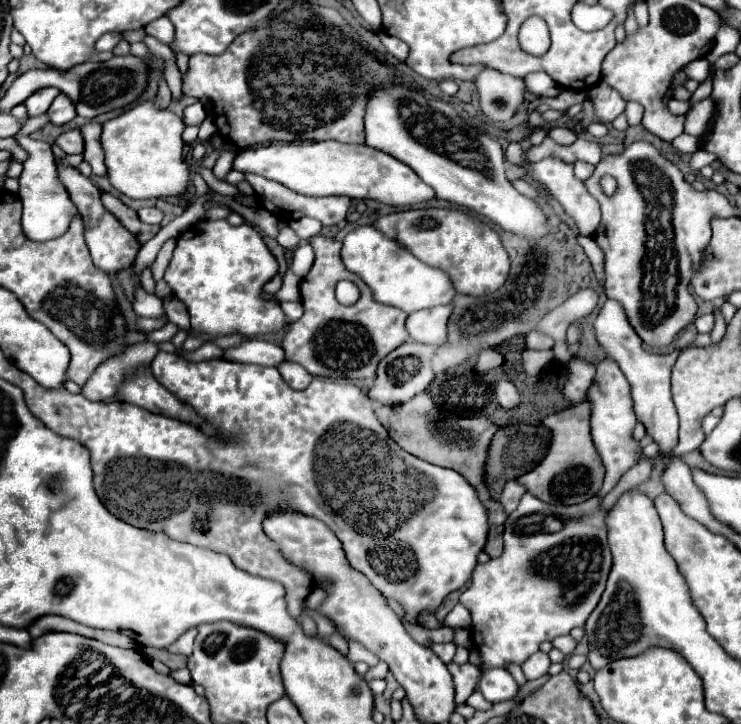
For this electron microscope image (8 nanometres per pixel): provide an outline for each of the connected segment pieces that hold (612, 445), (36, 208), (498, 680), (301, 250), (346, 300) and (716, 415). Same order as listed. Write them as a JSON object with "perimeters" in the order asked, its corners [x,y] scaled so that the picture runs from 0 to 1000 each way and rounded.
{"perimeters":[[[[818,492],[812,500],[807,500],[807,511],[802,519],[802,530],[794,539],[794,555],[799,558],[799,608],[812,630],[812,638],[818,644],[818,660],[815,663],[837,663],[837,657],[850,649],[866,630],[866,616],[861,608],[853,605],[853,594],[858,588],[858,572],[853,564],[853,547],[850,547],[850,530],[834,503]]],[[[27,188],[24,196],[40,213],[38,221],[32,224],[32,238],[27,243],[27,265],[24,265],[24,273],[32,282],[30,318],[40,331],[49,331],[49,334],[62,334],[62,331],[78,329],[92,318],[97,301],[108,298],[108,293],[103,287],[103,282],[94,276],[92,262],[86,260],[86,254],[78,246],[69,202],[39,188]]],[[[659,923],[650,928],[645,953],[659,970],[667,972],[677,967],[691,967],[699,956],[699,945],[683,923]]],[[[405,337],[399,345],[397,345],[397,362],[394,362],[394,373],[399,381],[410,384],[418,370],[424,365],[424,348],[421,348],[421,340],[418,337]]],[[[459,388],[453,396],[453,412],[463,421],[475,421],[486,412],[486,401],[475,390]]],[[[964,564],[964,566],[950,577],[950,586],[947,586],[950,599],[955,599],[955,597],[961,597],[961,594],[966,591],[966,586],[969,586],[972,577],[974,577],[974,572],[977,572],[977,564]]]]}

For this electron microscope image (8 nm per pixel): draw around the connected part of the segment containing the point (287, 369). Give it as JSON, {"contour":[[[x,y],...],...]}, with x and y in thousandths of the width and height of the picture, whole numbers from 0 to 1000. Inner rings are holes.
{"contour":[[[383,500],[375,506],[375,514],[381,517],[381,522],[397,536],[397,539],[410,539],[424,522],[402,503],[397,500]]]}

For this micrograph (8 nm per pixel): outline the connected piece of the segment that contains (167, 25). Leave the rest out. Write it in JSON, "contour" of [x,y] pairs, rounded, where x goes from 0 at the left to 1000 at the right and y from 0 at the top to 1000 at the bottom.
{"contour":[[[219,22],[219,25],[205,28],[194,41],[197,41],[197,47],[213,52],[221,61],[232,61],[232,55],[235,55],[235,36],[227,28],[227,22]]]}

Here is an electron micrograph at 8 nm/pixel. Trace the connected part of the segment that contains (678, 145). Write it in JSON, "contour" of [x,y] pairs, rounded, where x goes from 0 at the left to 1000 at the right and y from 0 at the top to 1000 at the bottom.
{"contour":[[[920,185],[918,191],[910,193],[910,204],[915,210],[939,210],[945,204],[945,191],[942,188],[931,188],[931,185]]]}

